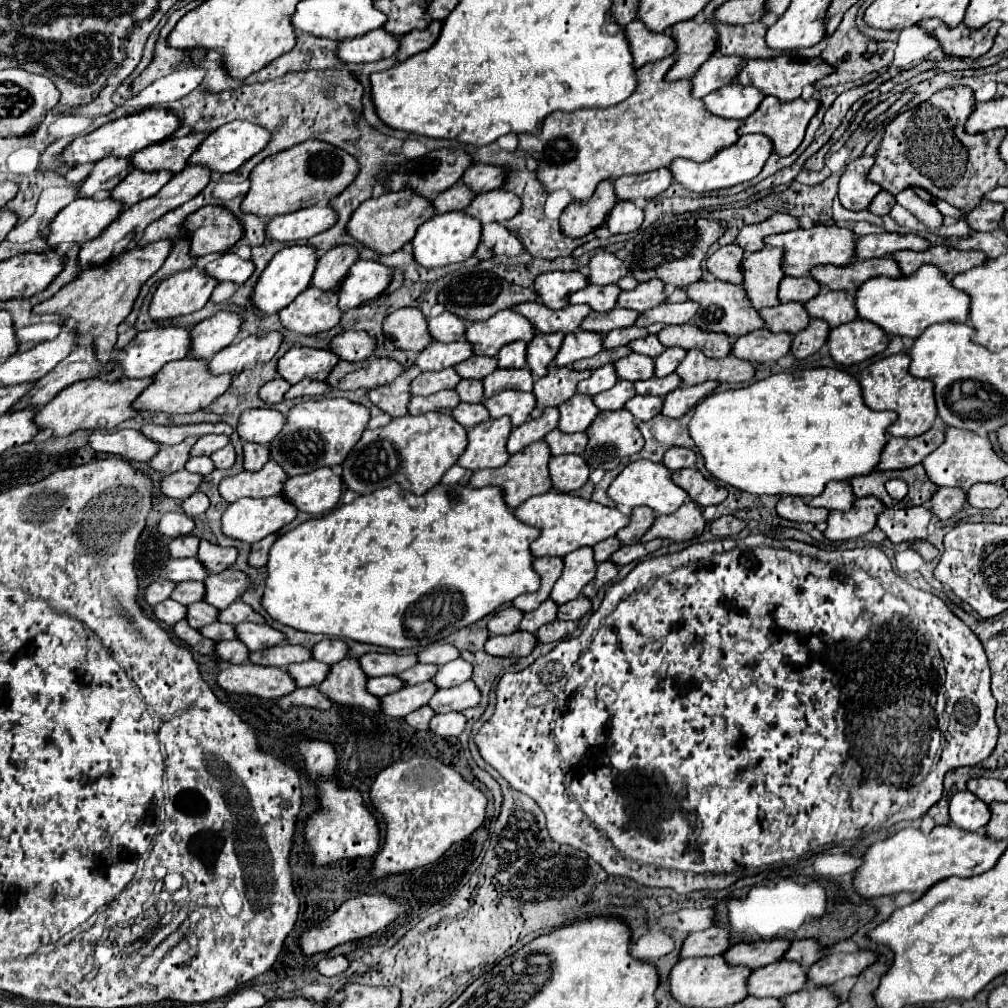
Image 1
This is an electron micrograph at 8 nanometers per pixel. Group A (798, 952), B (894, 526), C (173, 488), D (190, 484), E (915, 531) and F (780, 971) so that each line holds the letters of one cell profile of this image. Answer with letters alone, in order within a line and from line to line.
A
B E
C D
F

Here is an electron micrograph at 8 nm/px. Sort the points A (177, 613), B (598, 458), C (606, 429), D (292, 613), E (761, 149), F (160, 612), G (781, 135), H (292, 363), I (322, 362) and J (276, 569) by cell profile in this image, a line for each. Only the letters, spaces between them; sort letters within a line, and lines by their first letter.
A F
B C
D J
E
G
H I

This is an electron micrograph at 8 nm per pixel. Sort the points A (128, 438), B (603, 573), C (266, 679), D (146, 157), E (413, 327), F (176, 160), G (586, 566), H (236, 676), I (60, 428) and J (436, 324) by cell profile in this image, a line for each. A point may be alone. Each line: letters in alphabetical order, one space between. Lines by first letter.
A
B
C H
D F
E
G
I
J

